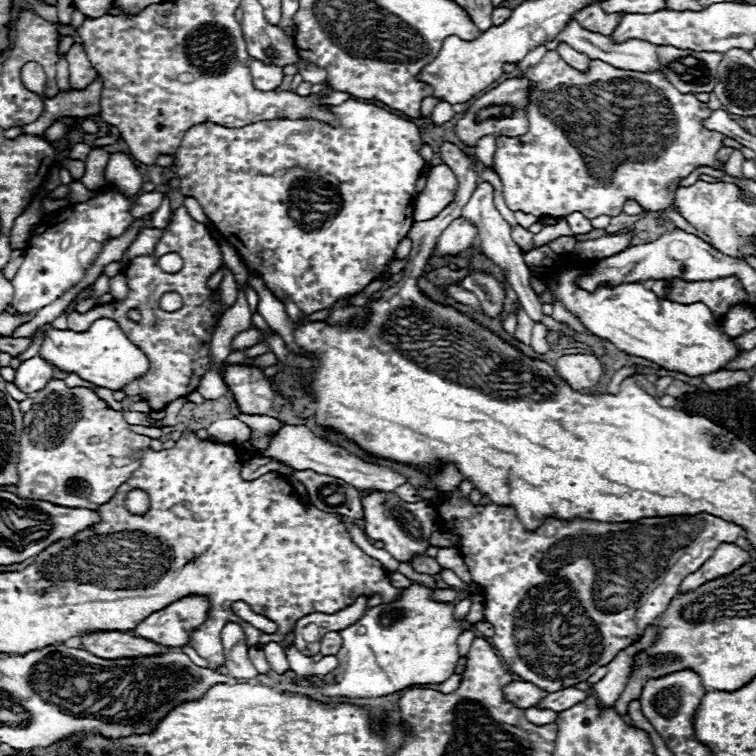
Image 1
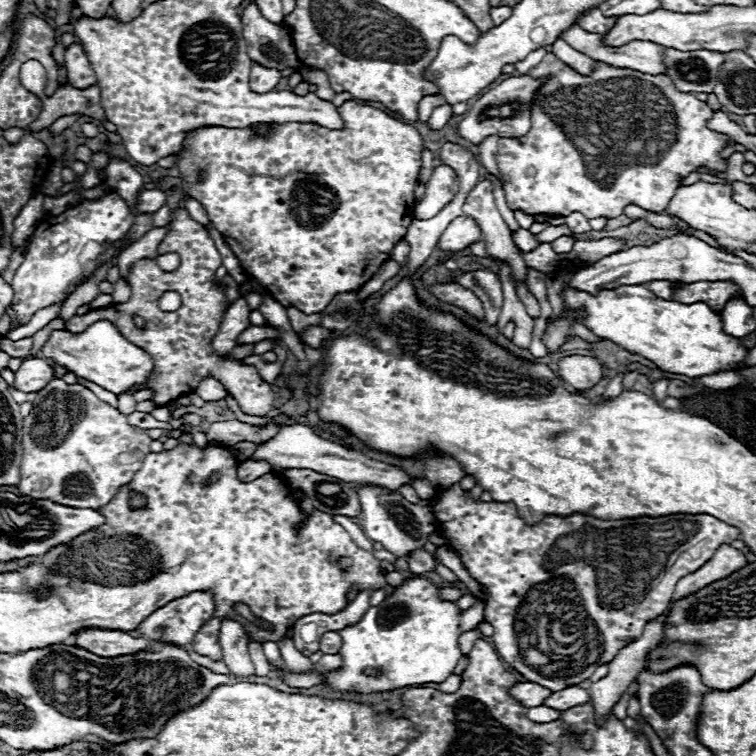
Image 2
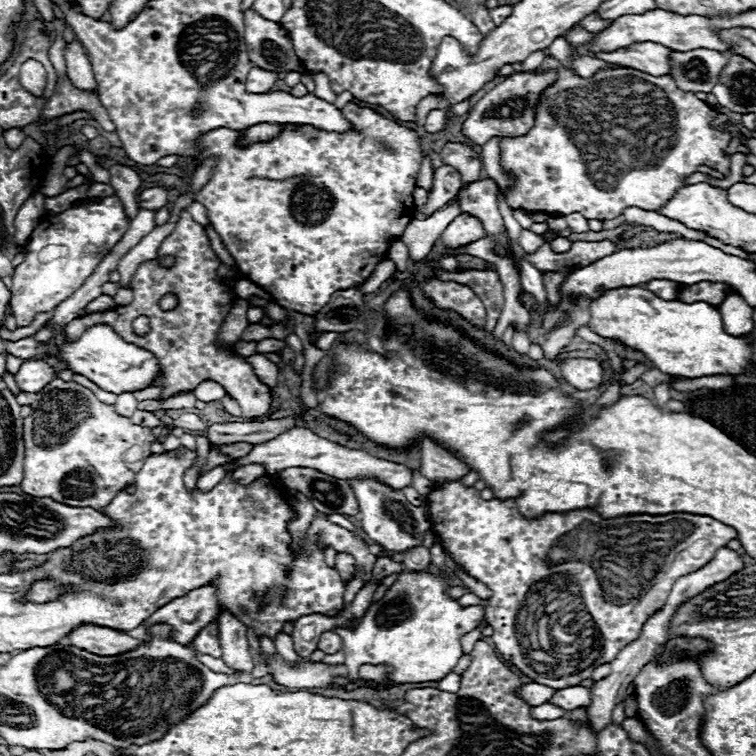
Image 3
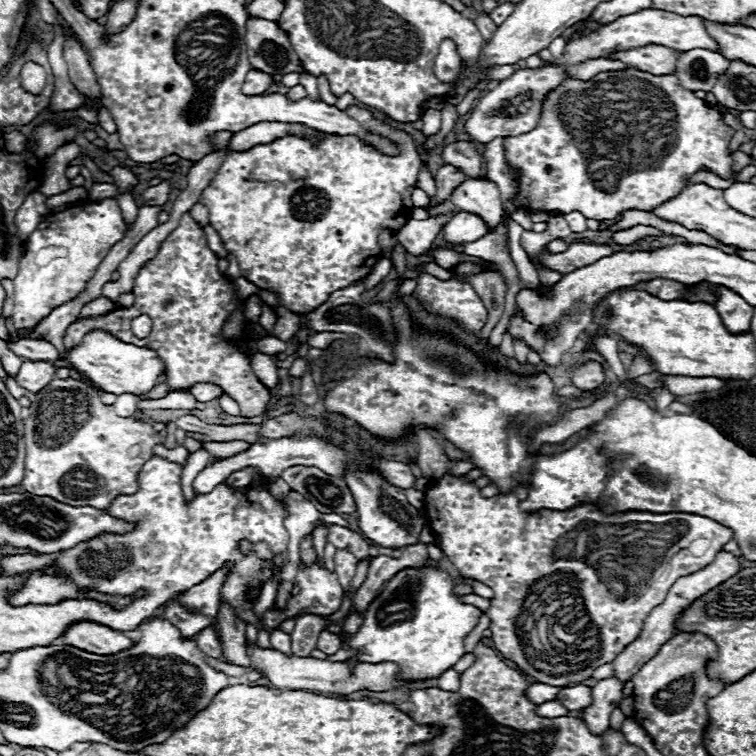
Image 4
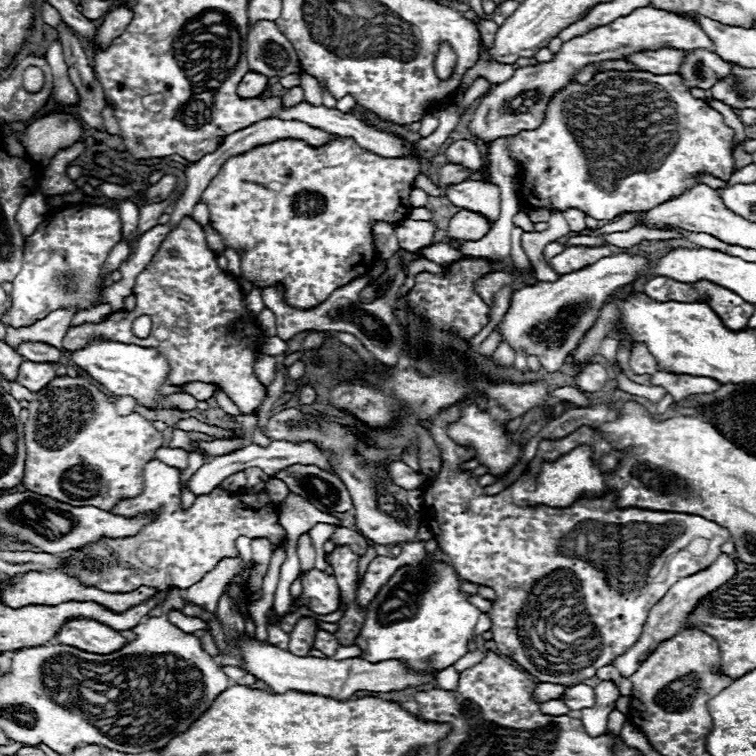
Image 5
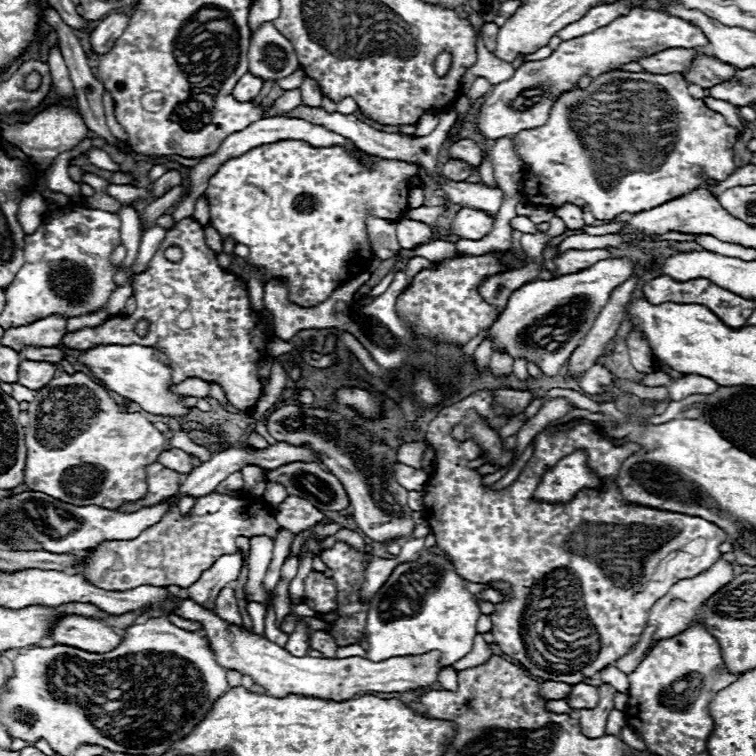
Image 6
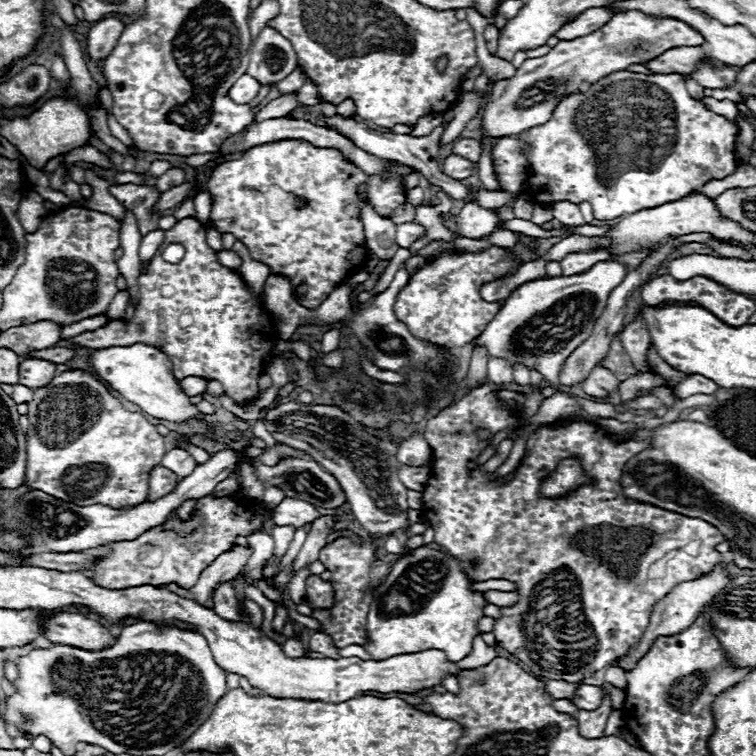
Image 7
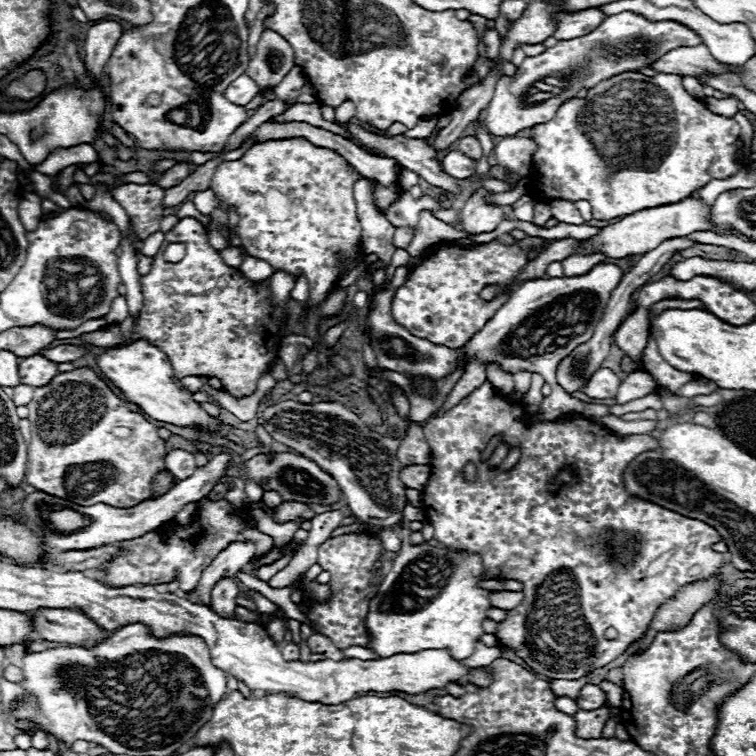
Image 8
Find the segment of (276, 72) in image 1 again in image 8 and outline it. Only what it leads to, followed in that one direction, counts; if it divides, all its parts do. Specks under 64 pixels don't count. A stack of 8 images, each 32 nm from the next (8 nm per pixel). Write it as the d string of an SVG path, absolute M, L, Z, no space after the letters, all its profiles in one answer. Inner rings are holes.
M242 74L236 82L232 82L232 86L228 86L228 90L226 90L224 96L226 96L230 102L236 102L236 104L244 106L244 104L248 104L256 94L258 94L258 84L256 84L250 76Z

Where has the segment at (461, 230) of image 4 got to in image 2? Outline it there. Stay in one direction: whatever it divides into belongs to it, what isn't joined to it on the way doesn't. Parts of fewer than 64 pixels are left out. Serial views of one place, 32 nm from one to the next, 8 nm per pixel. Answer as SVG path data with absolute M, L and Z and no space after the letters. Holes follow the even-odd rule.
M456 218L440 236L438 246L444 252L458 252L474 244L478 238L480 238L480 228L476 226L476 222L472 222L470 218Z

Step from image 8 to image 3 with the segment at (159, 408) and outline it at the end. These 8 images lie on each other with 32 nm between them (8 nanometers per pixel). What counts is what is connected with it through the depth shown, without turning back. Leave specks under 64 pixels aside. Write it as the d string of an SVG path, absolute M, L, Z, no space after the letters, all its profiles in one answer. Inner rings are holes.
M96 324L88 328L78 340L72 342L64 340L62 348L56 350L56 358L60 362L66 362L68 370L72 370L74 374L82 374L84 378L98 384L102 390L114 394L148 388L158 374L158 364L152 352L128 344L106 324Z

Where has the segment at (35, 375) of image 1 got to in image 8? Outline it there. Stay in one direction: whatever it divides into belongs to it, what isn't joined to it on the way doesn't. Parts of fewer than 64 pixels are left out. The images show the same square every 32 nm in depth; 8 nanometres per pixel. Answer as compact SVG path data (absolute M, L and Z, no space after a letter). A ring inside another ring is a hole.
M38 354L22 358L22 362L20 362L20 384L34 386L34 388L46 386L58 374L56 368L58 368L56 362L46 360L44 356L38 356Z

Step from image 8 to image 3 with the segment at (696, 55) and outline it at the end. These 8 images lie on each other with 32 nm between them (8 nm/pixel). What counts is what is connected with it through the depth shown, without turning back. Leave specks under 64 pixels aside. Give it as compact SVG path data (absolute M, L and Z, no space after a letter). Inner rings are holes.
M654 42L630 44L614 52L598 52L590 56L610 64L618 64L622 68L634 68L646 74L656 74L656 76L668 74L668 48Z

